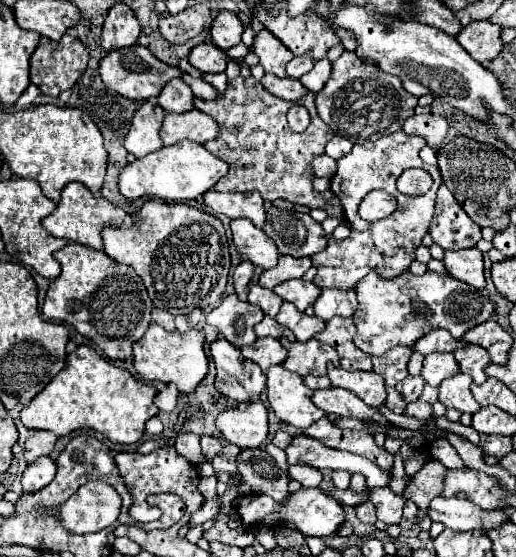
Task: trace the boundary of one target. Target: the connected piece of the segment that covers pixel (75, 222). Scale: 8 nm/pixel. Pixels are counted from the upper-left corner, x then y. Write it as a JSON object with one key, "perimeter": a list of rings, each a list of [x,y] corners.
{"perimeter":[[[72,181],[64,187],[62,191],[62,199],[60,203],[56,205],[56,209],[42,221],[44,229],[50,231],[54,237],[64,237],[64,239],[70,239],[72,243],[80,243],[80,245],[86,245],[86,247],[92,247],[92,249],[102,249],[102,237],[100,237],[100,231],[104,227],[120,227],[120,229],[128,229],[132,225],[132,219],[130,215],[120,209],[118,205],[110,203],[108,199],[104,197],[94,197],[88,187],[84,187],[82,183],[78,181]]]}

